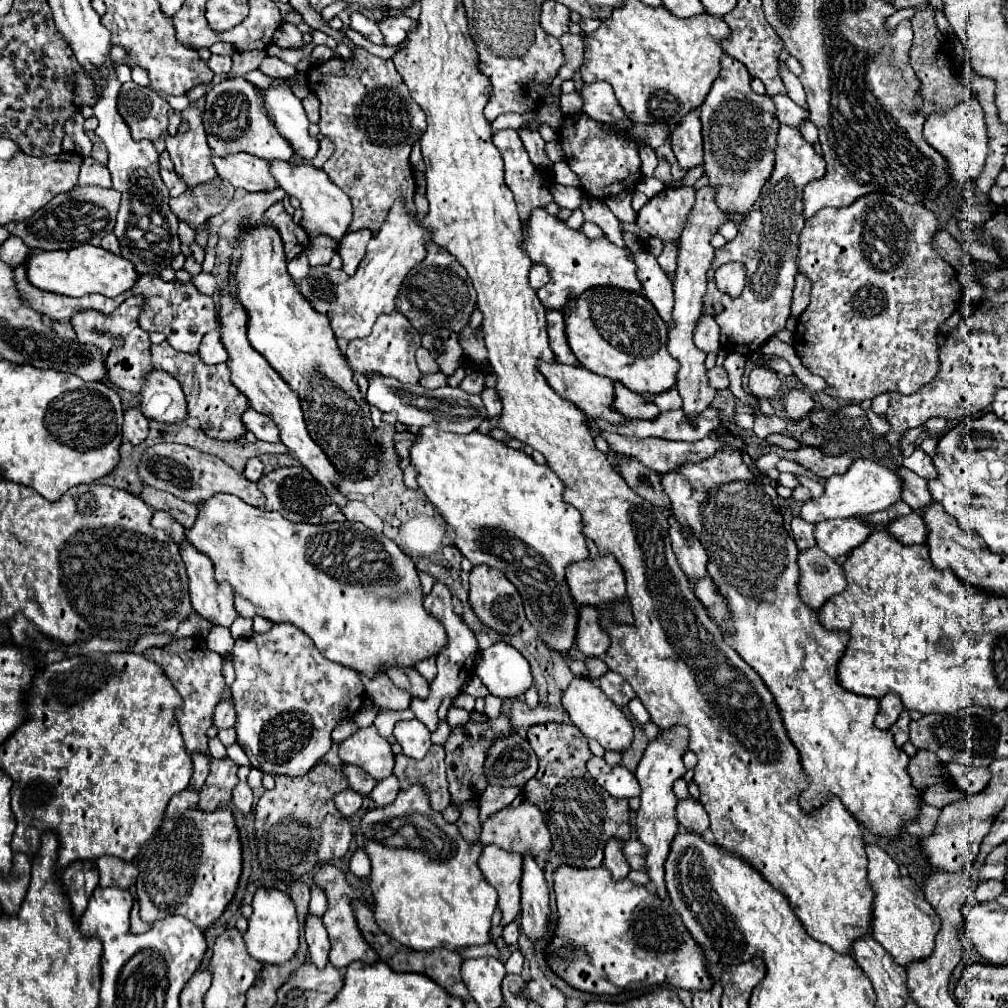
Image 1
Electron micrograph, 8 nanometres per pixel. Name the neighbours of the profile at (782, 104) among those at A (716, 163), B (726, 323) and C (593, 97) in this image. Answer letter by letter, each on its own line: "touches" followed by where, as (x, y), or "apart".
A: touches (775, 110)
B: touches (789, 126)
C: apart

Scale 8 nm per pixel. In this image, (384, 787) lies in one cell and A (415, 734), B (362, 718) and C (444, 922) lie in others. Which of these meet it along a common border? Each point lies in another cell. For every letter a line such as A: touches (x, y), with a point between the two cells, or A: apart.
A: apart
B: apart
C: touches (387, 804)

